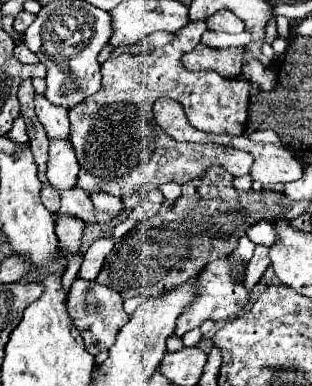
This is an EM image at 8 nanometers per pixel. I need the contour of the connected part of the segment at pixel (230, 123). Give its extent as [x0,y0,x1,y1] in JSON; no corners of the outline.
[69,20,253,201]

